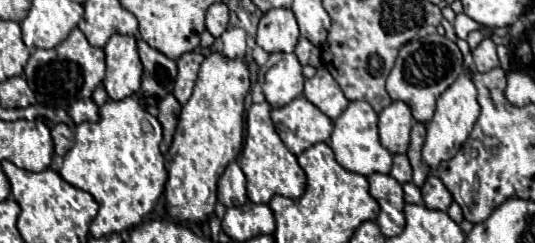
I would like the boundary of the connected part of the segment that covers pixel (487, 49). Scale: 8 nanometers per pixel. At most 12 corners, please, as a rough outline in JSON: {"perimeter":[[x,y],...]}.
{"perimeter":[[484,40],[472,50],[478,72],[500,66],[496,44]]}

